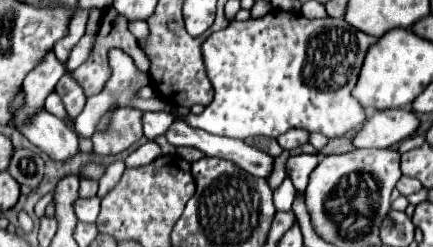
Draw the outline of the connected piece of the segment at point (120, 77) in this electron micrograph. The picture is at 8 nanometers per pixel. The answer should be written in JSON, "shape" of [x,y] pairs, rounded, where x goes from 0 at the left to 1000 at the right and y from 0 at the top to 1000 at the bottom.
{"shape":[[[273,194],[249,202],[249,259],[254,259],[254,291],[259,291],[259,300],[254,300],[249,332],[240,340],[236,372],[208,389],[203,413],[199,413],[199,429],[194,429],[194,445],[189,445],[185,470],[171,486],[176,534],[180,534],[185,551],[203,551],[203,559],[208,559],[208,551],[222,534],[222,510],[226,510],[231,478],[240,478],[240,470],[254,453],[254,437],[268,437],[268,429],[277,429],[277,437],[282,437],[282,429],[319,437],[319,372],[323,372],[333,348],[346,348],[342,291],[319,283],[319,275],[309,267],[309,251],[305,251],[305,235],[300,235],[291,211],[282,211],[282,202],[273,202]]]}

